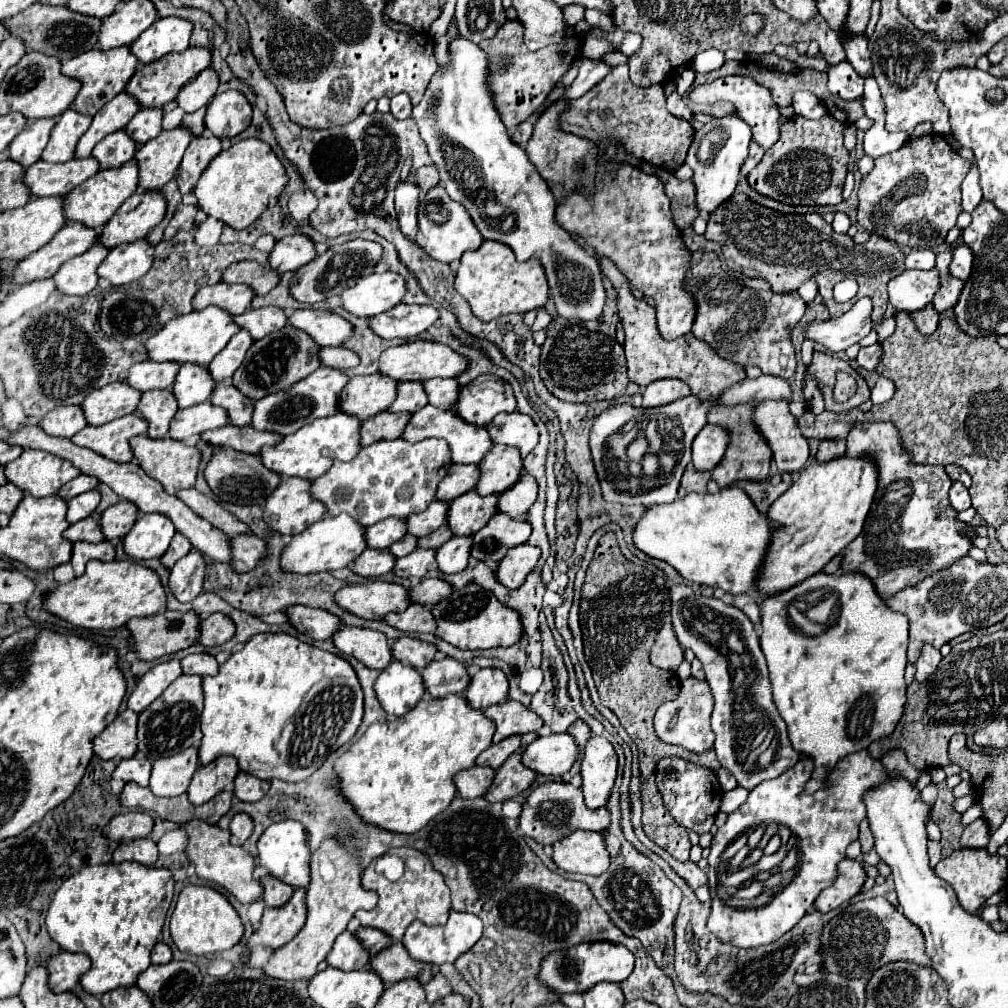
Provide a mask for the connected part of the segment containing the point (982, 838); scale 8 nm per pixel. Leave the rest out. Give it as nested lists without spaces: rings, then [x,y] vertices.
[[[978,818],[964,828],[962,838],[960,838],[960,846],[962,848],[986,848],[988,840],[990,840],[988,826],[982,818]]]

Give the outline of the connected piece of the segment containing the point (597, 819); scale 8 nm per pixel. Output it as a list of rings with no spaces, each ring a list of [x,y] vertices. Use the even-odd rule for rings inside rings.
[[[546,782],[536,786],[534,790],[530,790],[530,794],[526,796],[524,804],[522,804],[522,814],[520,814],[520,830],[536,840],[538,844],[554,844],[558,842],[558,838],[568,836],[574,830],[592,830],[592,832],[602,832],[606,830],[610,822],[610,812],[606,808],[598,808],[598,810],[588,810],[582,798],[582,790],[572,786],[572,784],[564,784],[564,782]]]

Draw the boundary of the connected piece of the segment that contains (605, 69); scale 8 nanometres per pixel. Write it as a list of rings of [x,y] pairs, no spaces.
[[[582,58],[578,62],[578,76],[576,80],[570,84],[570,88],[566,88],[564,98],[566,100],[574,100],[584,96],[590,88],[594,88],[606,74],[610,72],[610,66],[606,66],[600,60],[590,60],[590,58]]]

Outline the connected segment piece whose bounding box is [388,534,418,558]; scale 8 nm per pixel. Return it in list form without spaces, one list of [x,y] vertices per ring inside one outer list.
[[[406,534],[406,536],[400,538],[398,542],[394,542],[388,550],[390,550],[396,558],[400,558],[400,556],[406,556],[408,552],[412,552],[412,550],[416,548],[416,542],[418,542],[418,540],[416,540],[414,536],[408,536],[408,534]]]

